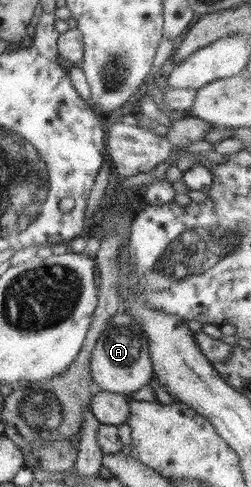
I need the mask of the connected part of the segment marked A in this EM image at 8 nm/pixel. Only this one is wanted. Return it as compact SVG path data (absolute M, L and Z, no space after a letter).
M128 312L112 316L108 326L102 330L90 357L92 380L104 391L131 395L146 386L153 376L153 362L147 348L148 338L140 324Z

